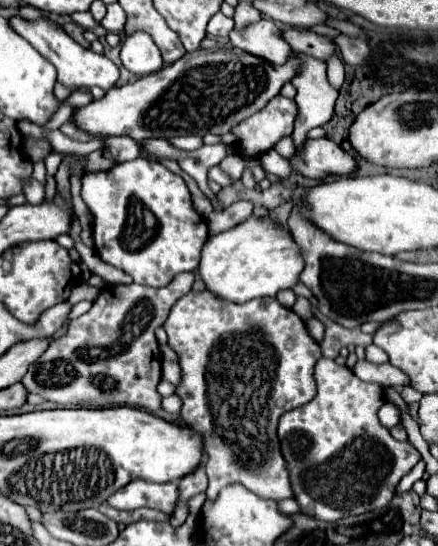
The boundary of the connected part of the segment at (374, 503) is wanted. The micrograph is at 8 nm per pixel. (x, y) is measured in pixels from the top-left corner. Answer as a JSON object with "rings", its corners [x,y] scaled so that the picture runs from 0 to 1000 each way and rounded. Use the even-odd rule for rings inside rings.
{"rings":[[[731,654],[717,672],[721,727],[699,742],[653,753],[635,771],[635,804],[644,837],[653,844],[671,914],[694,943],[735,954],[772,954],[785,947],[826,943],[863,929],[881,929],[900,910],[913,877],[959,844],[959,830],[936,815],[904,808],[890,789],[863,771],[863,745],[877,738],[872,709],[822,698],[795,672],[763,665],[763,658]]]}

